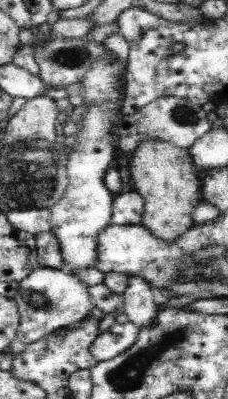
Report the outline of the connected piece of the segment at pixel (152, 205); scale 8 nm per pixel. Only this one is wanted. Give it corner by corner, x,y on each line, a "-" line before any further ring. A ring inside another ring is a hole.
163,139
141,140
136,151
128,155
134,189
144,198
144,213
140,224
148,228
158,239
172,244
177,236
196,225
192,220
192,211
202,201
202,173
192,166
189,150
176,147

